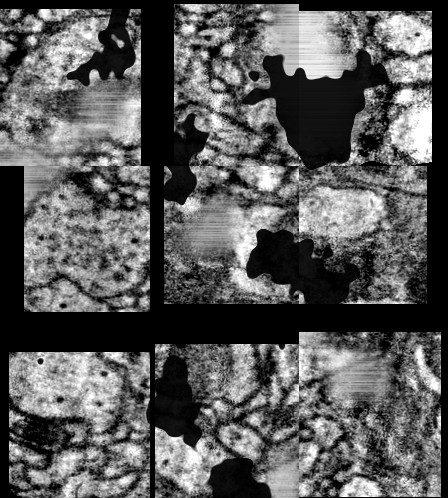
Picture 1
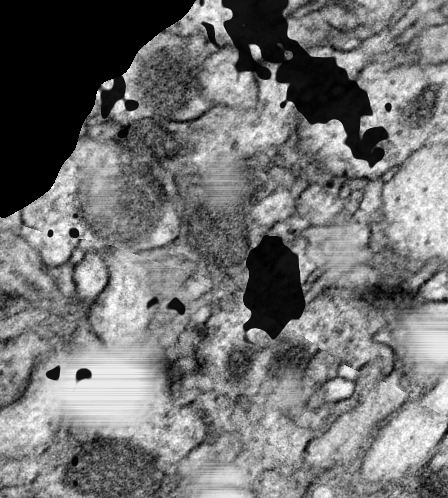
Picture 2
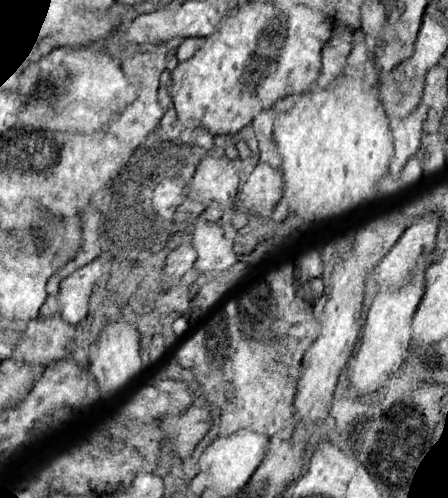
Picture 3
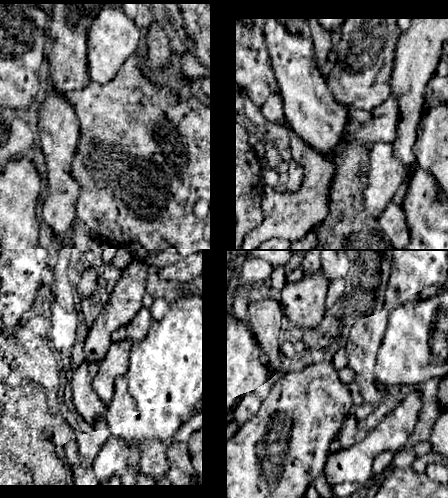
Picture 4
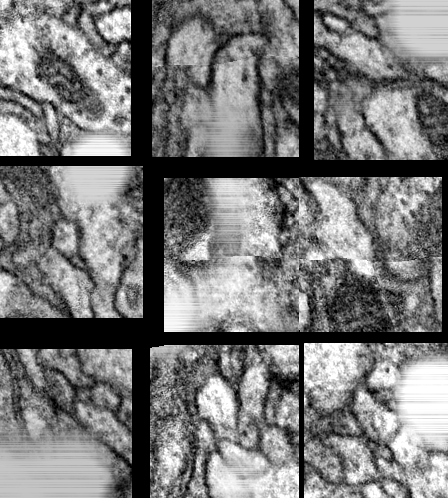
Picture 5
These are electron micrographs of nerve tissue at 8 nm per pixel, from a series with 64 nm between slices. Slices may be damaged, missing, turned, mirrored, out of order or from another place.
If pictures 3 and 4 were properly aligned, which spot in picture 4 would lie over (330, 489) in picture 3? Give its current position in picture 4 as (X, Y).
(8, 69)

